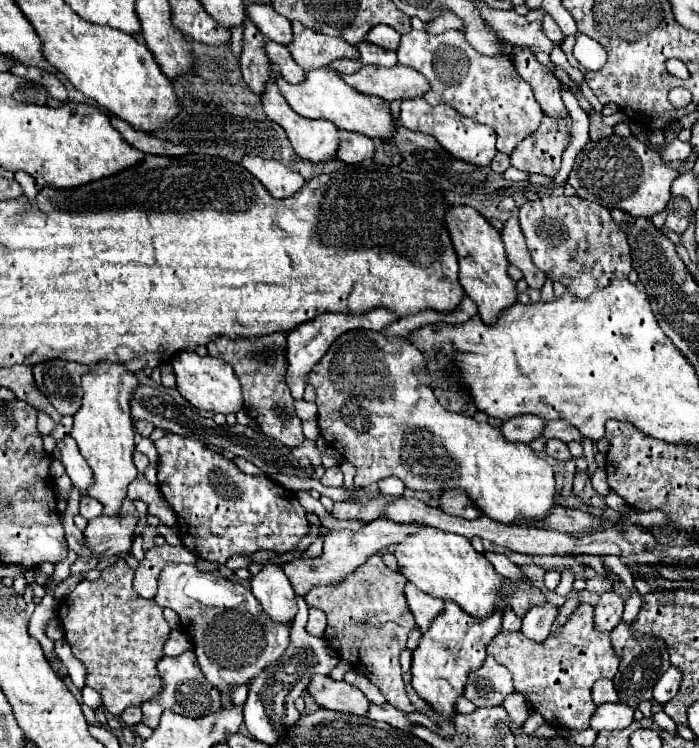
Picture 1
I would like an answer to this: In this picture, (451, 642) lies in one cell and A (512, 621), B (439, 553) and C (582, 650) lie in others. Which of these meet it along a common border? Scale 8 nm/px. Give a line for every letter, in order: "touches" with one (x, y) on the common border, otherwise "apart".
A: touches (501, 621)
B: touches (470, 614)
C: touches (491, 641)

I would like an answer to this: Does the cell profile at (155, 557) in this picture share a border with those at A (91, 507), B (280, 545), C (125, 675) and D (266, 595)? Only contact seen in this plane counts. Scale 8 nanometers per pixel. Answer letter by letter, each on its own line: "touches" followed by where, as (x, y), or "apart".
A: apart
B: touches (188, 550)
C: touches (135, 589)
D: apart

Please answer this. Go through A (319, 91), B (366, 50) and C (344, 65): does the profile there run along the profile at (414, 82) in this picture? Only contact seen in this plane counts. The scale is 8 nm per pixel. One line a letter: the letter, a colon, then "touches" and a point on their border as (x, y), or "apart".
A: touches (361, 92)
B: touches (381, 65)
C: touches (352, 72)

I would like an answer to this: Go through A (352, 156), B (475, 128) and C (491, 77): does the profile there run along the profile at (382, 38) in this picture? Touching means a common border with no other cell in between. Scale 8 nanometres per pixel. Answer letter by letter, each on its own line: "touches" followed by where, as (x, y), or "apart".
A: apart
B: apart
C: touches (399, 42)

